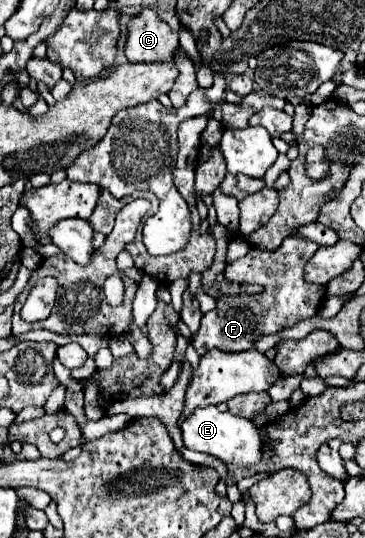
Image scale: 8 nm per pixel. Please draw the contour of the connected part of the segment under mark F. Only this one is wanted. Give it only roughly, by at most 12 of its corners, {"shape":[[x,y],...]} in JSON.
{"shape":[[282,243],[282,287],[224,297],[202,317],[198,355],[246,351],[314,315],[304,265],[320,245]]}

